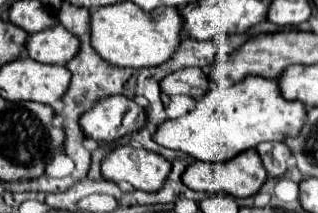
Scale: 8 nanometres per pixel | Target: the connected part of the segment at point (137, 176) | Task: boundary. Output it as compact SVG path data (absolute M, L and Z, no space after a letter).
M123 145L107 155L101 171L107 181L127 181L135 189L155 193L155 189L161 189L163 181L167 181L167 173L171 173L171 163L159 153Z

